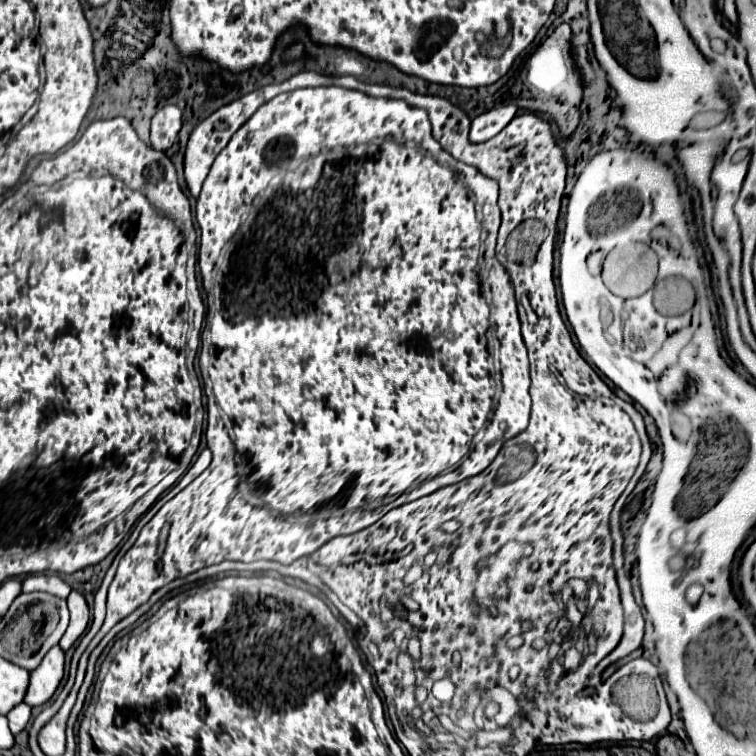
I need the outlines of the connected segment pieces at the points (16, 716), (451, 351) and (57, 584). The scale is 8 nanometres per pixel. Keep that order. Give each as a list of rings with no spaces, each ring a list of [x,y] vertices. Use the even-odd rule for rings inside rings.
[[[21,703],[19,707],[15,707],[15,709],[9,711],[7,719],[9,719],[11,733],[17,735],[17,733],[21,733],[21,731],[27,727],[27,723],[29,723],[29,719],[31,719],[31,707],[29,707],[27,703]]]
[[[315,87],[315,89],[295,89],[289,93],[281,93],[275,99],[267,101],[251,119],[239,127],[239,131],[231,137],[227,147],[217,155],[205,183],[201,195],[197,197],[197,223],[201,229],[201,247],[199,247],[199,267],[203,285],[211,287],[215,295],[207,295],[207,323],[203,343],[209,347],[209,379],[213,383],[204,383],[207,405],[207,447],[213,453],[211,465],[191,481],[183,491],[179,491],[173,499],[169,499],[155,517],[141,529],[137,543],[125,553],[119,563],[117,575],[109,587],[107,597],[107,617],[91,643],[91,649],[117,625],[121,619],[131,615],[137,607],[149,601],[149,597],[171,583],[177,577],[187,577],[203,567],[221,563],[221,561],[238,561],[246,564],[273,561],[289,565],[299,557],[311,555],[321,545],[337,535],[357,533],[377,519],[381,519],[387,511],[425,497],[445,485],[459,483],[473,475],[485,471],[491,461],[497,457],[503,443],[515,435],[519,435],[529,423],[530,365],[527,349],[521,341],[521,325],[511,277],[509,271],[499,263],[496,257],[496,242],[501,224],[501,212],[498,207],[499,186],[497,181],[483,177],[475,167],[463,165],[455,161],[447,151],[431,135],[431,123],[427,119],[427,111],[419,107],[407,105],[403,99],[377,99],[369,97],[361,91],[345,89],[345,87]],[[297,169],[293,175],[293,187],[277,189],[265,205],[253,207],[253,199],[263,191],[271,177],[281,171]],[[213,205],[223,205],[223,211],[213,211]],[[283,307],[287,307],[287,323],[279,327],[279,319],[275,315],[283,315]],[[279,331],[285,331],[287,341],[279,341]],[[499,341],[499,361],[501,361],[501,383],[503,391],[493,405],[495,397],[495,363],[493,351]],[[485,425],[485,435],[481,443],[471,447],[473,437]],[[235,451],[243,457],[243,467],[251,467],[251,479],[245,479],[249,497],[259,497],[255,503],[249,497],[243,497],[237,491],[239,479],[235,477]]]
[[[39,573],[39,575],[31,575],[23,581],[23,593],[31,593],[31,591],[51,593],[59,599],[65,599],[65,603],[67,603],[67,595],[71,593],[71,587],[55,573]]]

